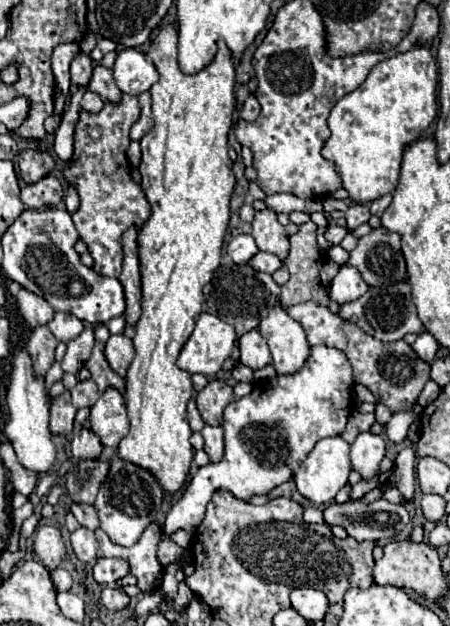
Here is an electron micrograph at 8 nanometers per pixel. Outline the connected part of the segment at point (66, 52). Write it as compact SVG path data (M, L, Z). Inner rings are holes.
M68 42L68 44L56 46L52 54L52 72L56 76L56 86L62 90L66 98L70 96L70 86L72 86L70 84L70 62L78 52L80 52L80 44Z

